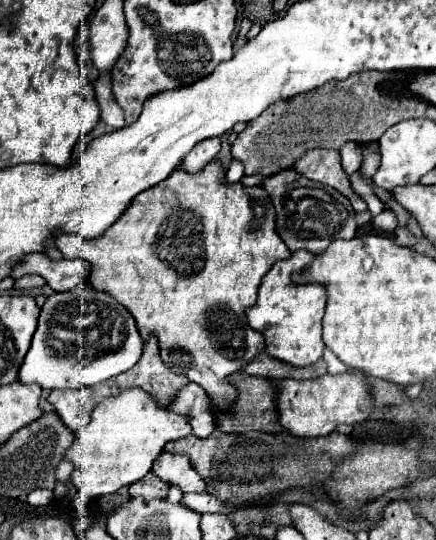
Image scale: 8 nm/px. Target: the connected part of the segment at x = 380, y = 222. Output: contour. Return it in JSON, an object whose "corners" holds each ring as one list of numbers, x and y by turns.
{"corners":[[384,209,380,215,372,219,372,225,384,233,392,233,396,229,396,215,390,209]]}

